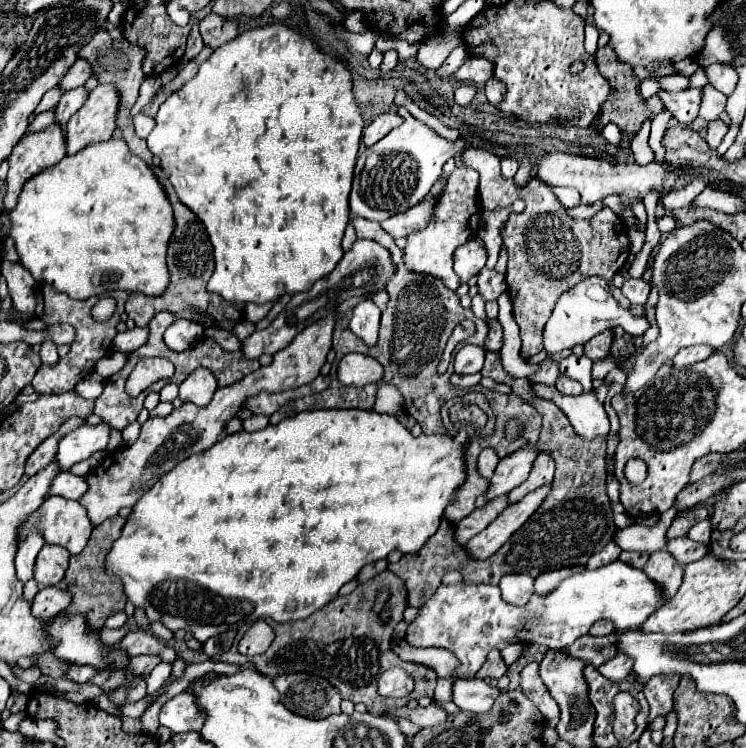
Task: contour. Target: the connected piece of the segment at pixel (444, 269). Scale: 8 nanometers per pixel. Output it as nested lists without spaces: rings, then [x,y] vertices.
[[[456,168],[448,176],[448,182],[438,198],[438,208],[432,218],[432,224],[408,236],[408,244],[404,248],[404,262],[408,270],[432,274],[444,280],[444,284],[450,290],[456,290],[460,286],[460,278],[452,268],[454,252],[466,240],[476,236],[476,232],[480,230],[480,222],[482,222],[482,206],[478,198],[478,172],[472,168]]]

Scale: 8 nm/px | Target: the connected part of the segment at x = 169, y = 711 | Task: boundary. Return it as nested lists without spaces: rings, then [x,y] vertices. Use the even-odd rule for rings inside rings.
[[[178,694],[176,698],[168,700],[160,710],[160,724],[176,732],[198,732],[204,724],[206,716],[204,710],[196,704],[196,698],[192,694]]]

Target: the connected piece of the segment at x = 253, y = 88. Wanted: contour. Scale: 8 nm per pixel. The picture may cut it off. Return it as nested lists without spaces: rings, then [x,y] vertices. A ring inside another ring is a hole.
[[[280,24],[246,30],[238,34],[232,42],[216,48],[212,56],[204,64],[200,64],[198,74],[178,92],[172,92],[168,96],[168,100],[160,106],[156,114],[156,126],[148,136],[148,148],[154,156],[160,158],[160,166],[168,174],[168,180],[174,186],[180,202],[186,204],[206,226],[216,260],[214,274],[208,282],[210,292],[220,294],[232,304],[266,304],[280,300],[284,294],[298,294],[310,290],[316,280],[328,276],[336,268],[336,264],[344,256],[342,236],[348,224],[348,196],[362,128],[364,120],[352,96],[350,72],[338,60],[318,52],[308,38],[302,38],[298,32]]]

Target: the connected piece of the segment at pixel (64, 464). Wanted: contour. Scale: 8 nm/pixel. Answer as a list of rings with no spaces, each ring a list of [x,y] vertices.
[[[82,424],[80,428],[72,430],[68,436],[60,440],[56,462],[60,464],[62,470],[70,470],[72,464],[92,456],[98,450],[106,450],[110,442],[110,432],[112,428],[108,424],[96,424],[96,426]]]

